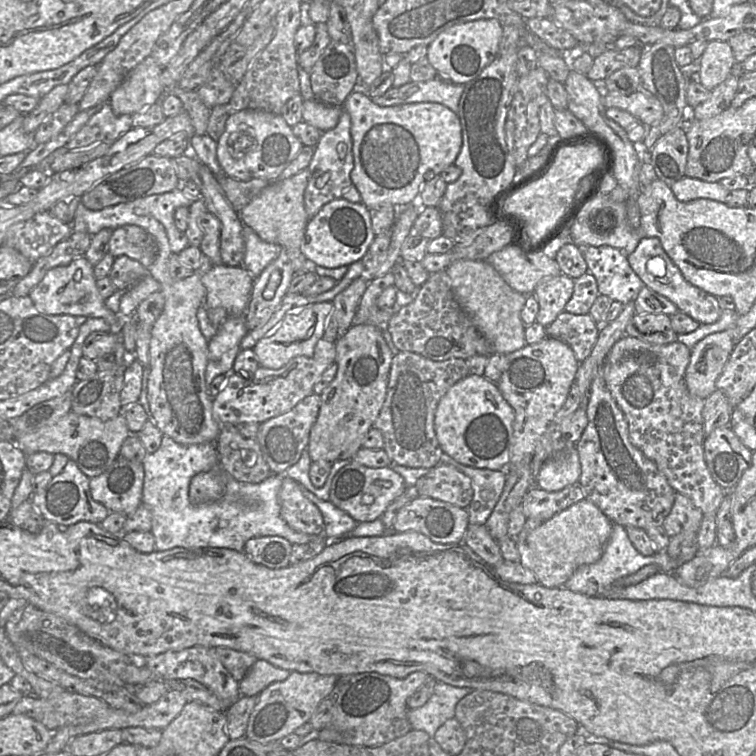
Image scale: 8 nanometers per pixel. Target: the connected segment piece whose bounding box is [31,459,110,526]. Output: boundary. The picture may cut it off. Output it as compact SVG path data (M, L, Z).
M71 459L68 460L63 470L58 475L53 476L42 490L32 494L31 500L46 521L54 522L59 526L70 526L79 521L100 524L110 513L104 505L92 498L90 478Z

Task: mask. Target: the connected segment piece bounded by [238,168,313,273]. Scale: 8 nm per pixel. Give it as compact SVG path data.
M306 168L284 180L264 187L238 213L240 220L251 227L265 242L277 244L286 250L295 273L313 271L312 263L303 255L301 244L310 217L304 206L304 192L308 184L309 169Z

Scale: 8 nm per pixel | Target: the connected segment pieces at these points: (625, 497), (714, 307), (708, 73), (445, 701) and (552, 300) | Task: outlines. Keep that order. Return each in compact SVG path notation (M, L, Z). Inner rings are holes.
M604 365L599 368L591 383L586 414L588 424L580 440L575 444L581 464L579 484L585 492L585 499L593 502L613 523L644 530L663 525L674 504L676 491L669 485L655 462L631 443L627 420L606 385Z
M642 238L636 249L627 255L627 259L631 268L644 282L645 286L669 299L677 306L679 311L687 314L700 325L715 323L720 318L723 310L719 305L719 299L690 284L664 251L658 238Z
M728 41L708 42L699 60L698 81L712 91L731 74L735 63L735 56Z
M438 681L432 696L423 706L409 709L407 716L412 730L422 730L433 737L446 720L455 717L457 703L471 691L468 687Z
M559 274L542 279L534 290L539 304L536 322L544 327L549 326L565 310L573 294L574 279Z

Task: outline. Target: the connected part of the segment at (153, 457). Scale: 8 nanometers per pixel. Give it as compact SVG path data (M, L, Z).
M163 435L158 450L147 454L142 464L142 503L152 514L150 531L155 537L156 551L175 547L218 547L243 551L245 543L254 537L281 536L293 545L308 543L314 536L292 529L281 517L279 492L284 475L272 473L259 483L249 483L238 481L225 472L226 489L219 500L203 505L191 503L189 485L192 477L220 465L215 443L181 445Z

